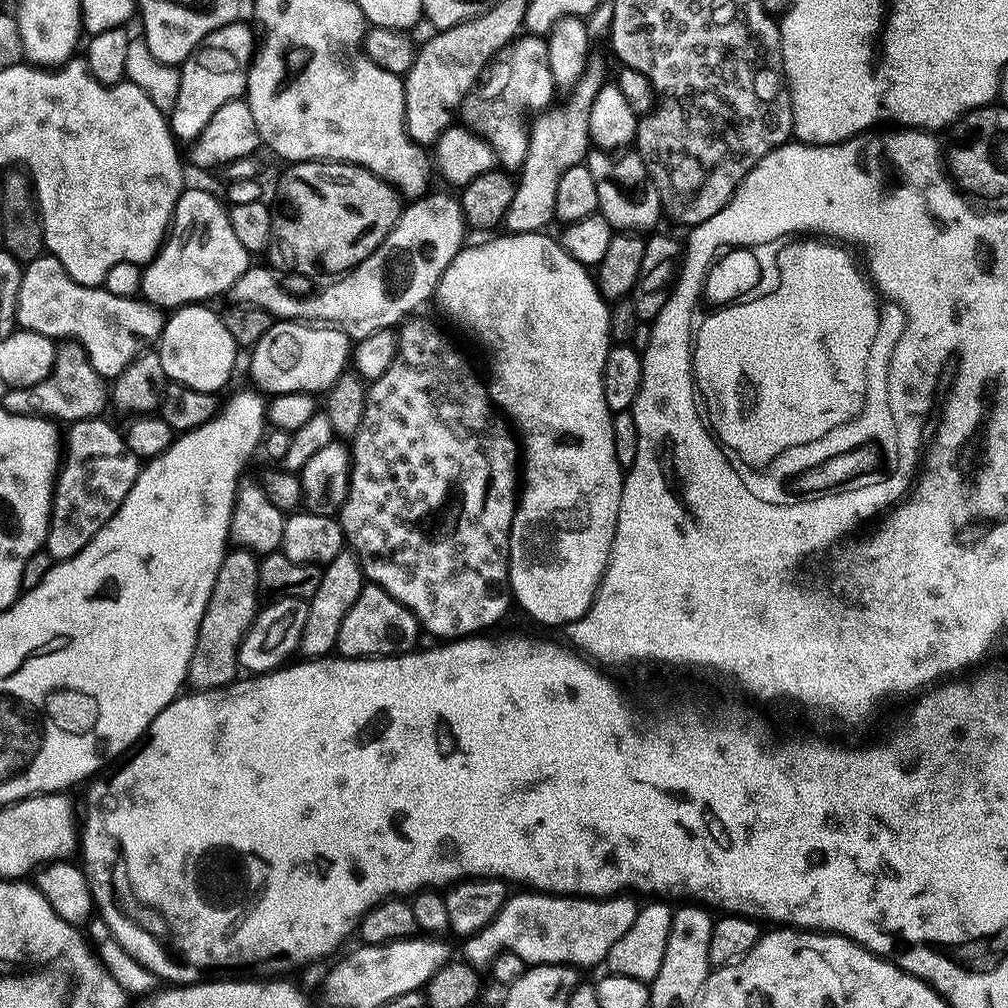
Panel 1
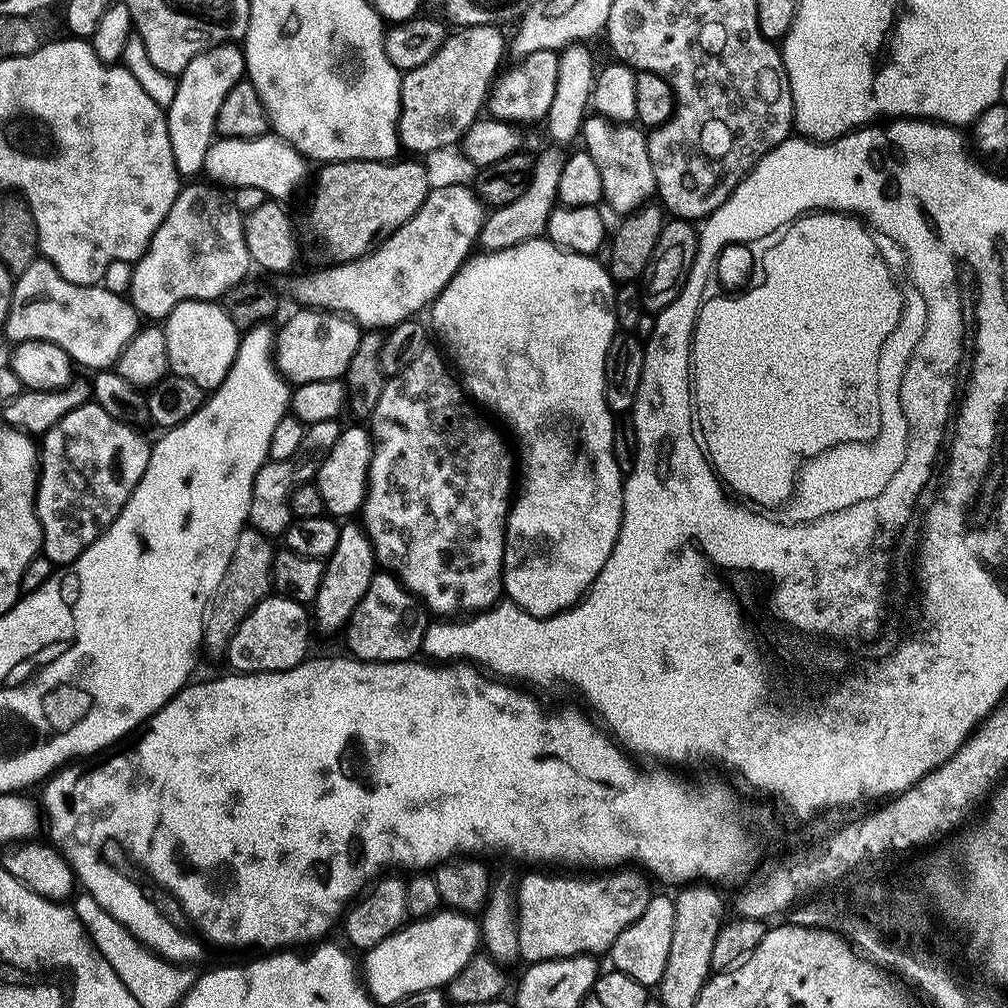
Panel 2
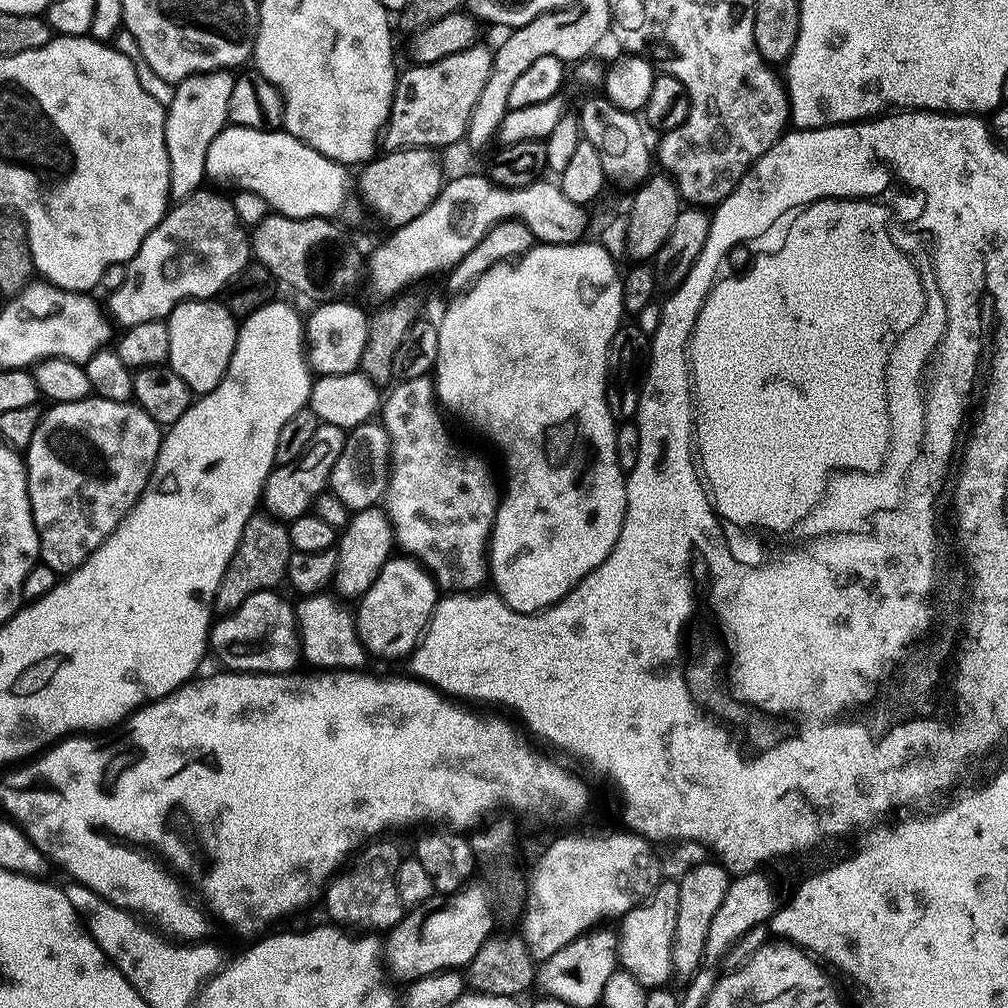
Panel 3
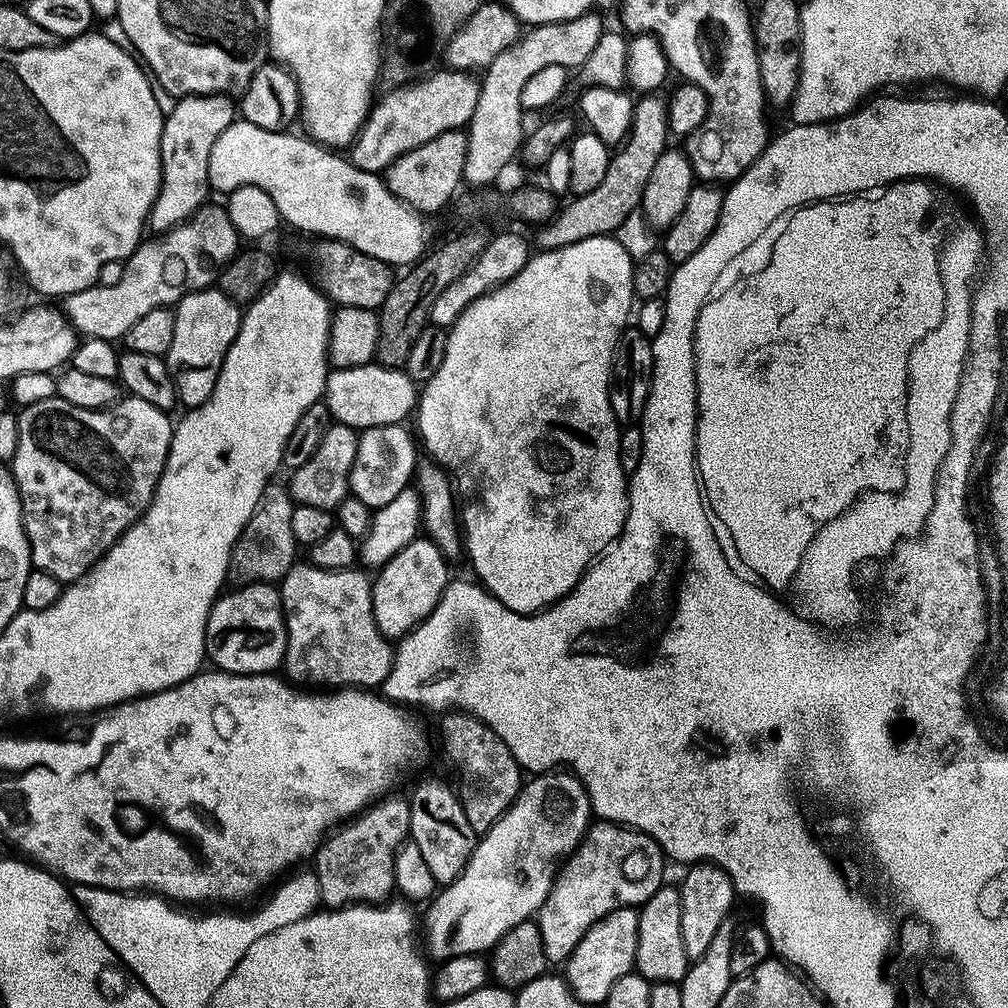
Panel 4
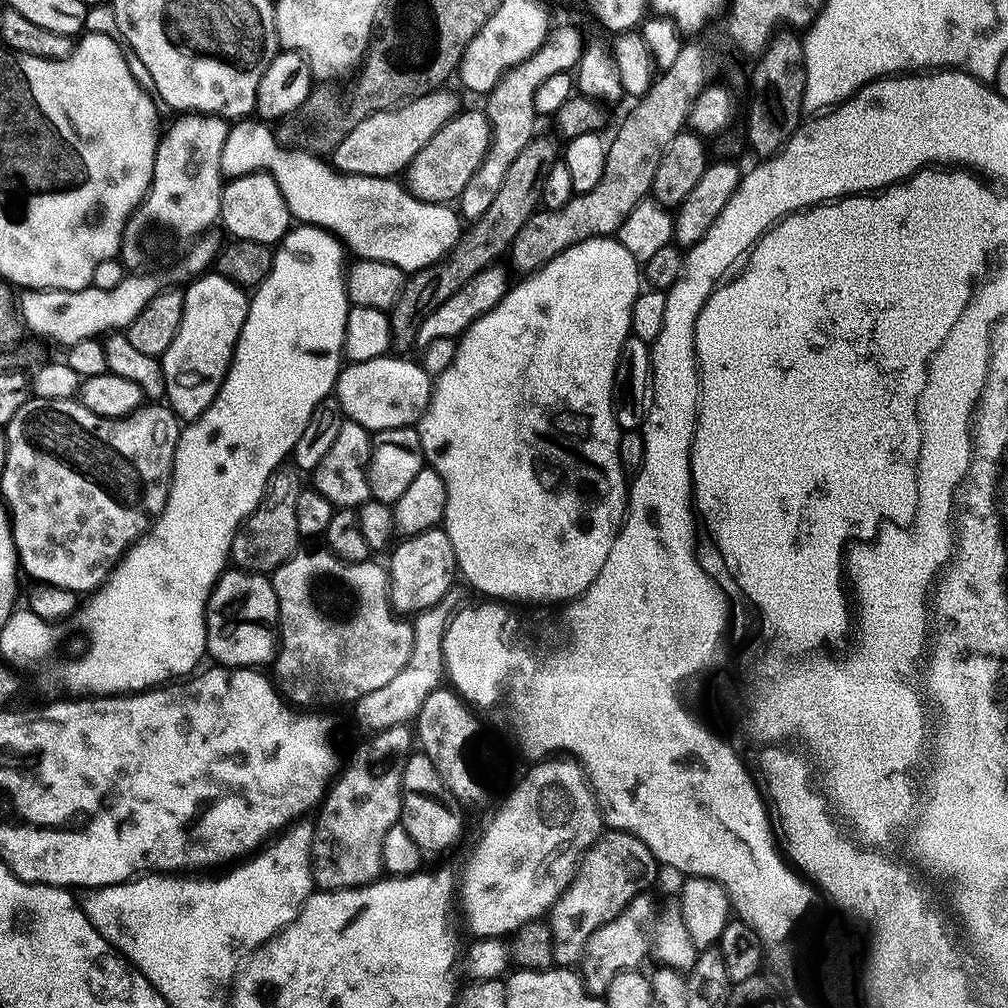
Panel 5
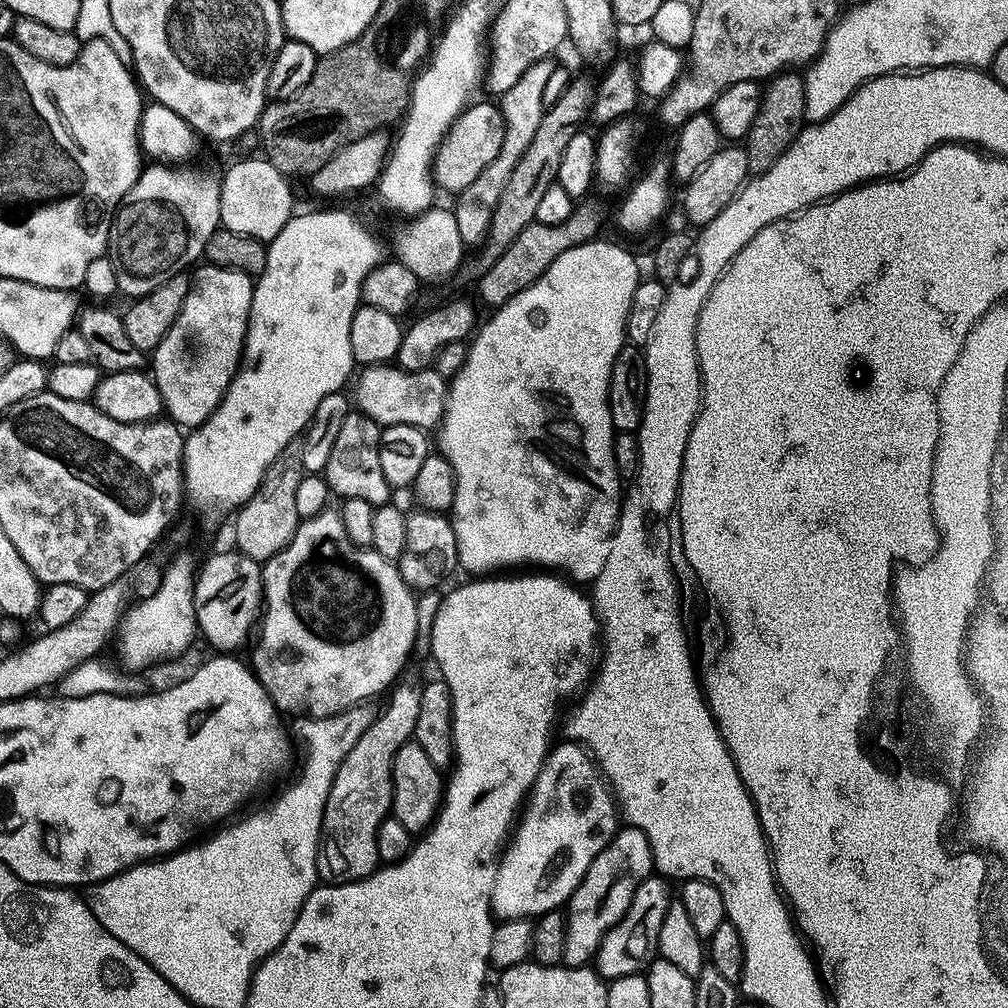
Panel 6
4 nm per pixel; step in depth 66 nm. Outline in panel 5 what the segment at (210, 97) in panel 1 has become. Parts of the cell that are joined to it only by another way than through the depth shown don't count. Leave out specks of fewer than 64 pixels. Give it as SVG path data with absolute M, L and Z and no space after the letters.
M184 114L176 118L169 132L167 129L163 133L156 151L154 178L148 196L140 203L135 214L128 219L128 228L124 232L124 241L120 247L119 259L129 273L143 273L147 269L144 267L154 263L159 256L174 251L179 244L191 245L205 234L211 233L208 231L212 227L217 227L226 183L222 170L222 154L229 129L229 121L221 120L219 116Z

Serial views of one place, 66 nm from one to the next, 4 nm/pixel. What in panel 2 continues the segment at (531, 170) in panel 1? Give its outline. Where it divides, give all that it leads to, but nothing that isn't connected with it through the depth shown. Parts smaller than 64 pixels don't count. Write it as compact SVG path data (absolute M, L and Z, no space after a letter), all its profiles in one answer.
M548 152L536 160L536 169L528 193L505 207L495 209L486 219L480 232L479 245L483 251L501 252L516 248L531 240L541 239L547 233L551 214L558 207L558 181L562 179L564 160L556 152Z

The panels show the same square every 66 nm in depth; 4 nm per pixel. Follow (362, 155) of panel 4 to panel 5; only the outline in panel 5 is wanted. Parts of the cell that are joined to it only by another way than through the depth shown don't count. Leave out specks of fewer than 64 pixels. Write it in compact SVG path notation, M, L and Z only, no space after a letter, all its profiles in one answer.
M449 90L425 92L391 112L375 112L370 118L358 122L354 130L346 134L346 138L336 151L331 153L330 164L339 173L354 176L369 176L370 178L396 178L407 173L412 160L421 152L430 139L435 138L455 116L462 111L460 100Z

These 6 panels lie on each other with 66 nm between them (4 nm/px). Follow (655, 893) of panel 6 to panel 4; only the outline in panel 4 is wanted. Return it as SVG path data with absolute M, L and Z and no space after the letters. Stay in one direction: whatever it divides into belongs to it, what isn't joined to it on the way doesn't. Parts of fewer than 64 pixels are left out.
M647 903L631 904L629 908L616 915L609 924L603 924L584 939L584 945L574 959L576 966L574 984L587 1000L597 1006L607 1005L610 990L614 990L614 982L637 971L642 960L644 929L647 927L649 911Z

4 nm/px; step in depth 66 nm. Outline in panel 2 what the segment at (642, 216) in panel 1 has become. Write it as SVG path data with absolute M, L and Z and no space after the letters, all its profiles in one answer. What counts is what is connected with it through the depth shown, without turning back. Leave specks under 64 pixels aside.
M592 114L585 119L582 144L590 158L594 158L598 174L602 174L603 203L609 204L620 218L627 218L653 203L657 195L654 162L650 162L648 136L639 127L614 124L604 116Z

